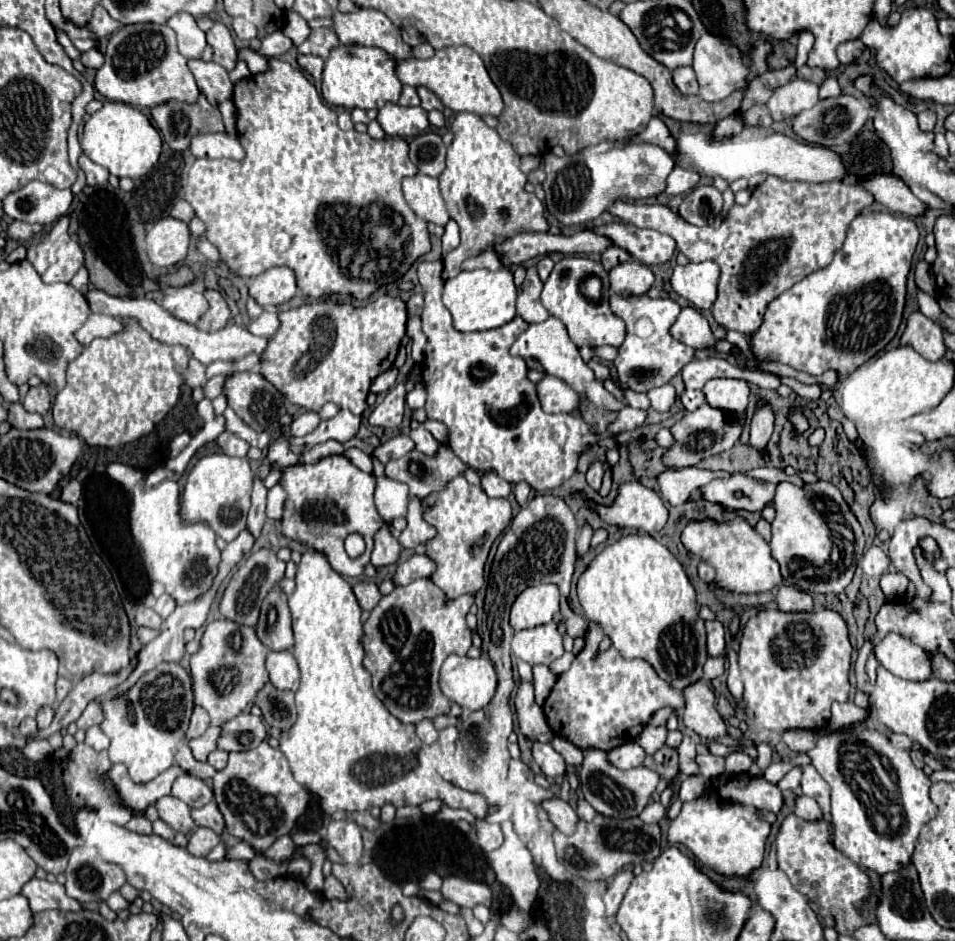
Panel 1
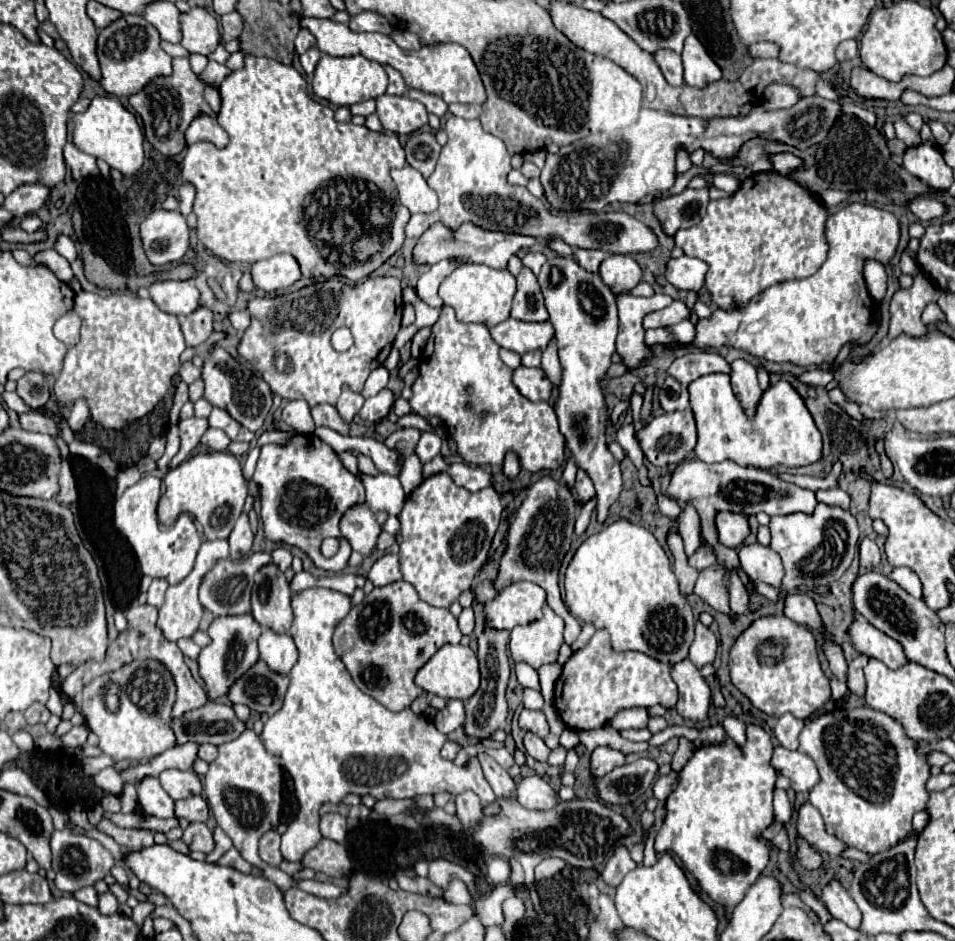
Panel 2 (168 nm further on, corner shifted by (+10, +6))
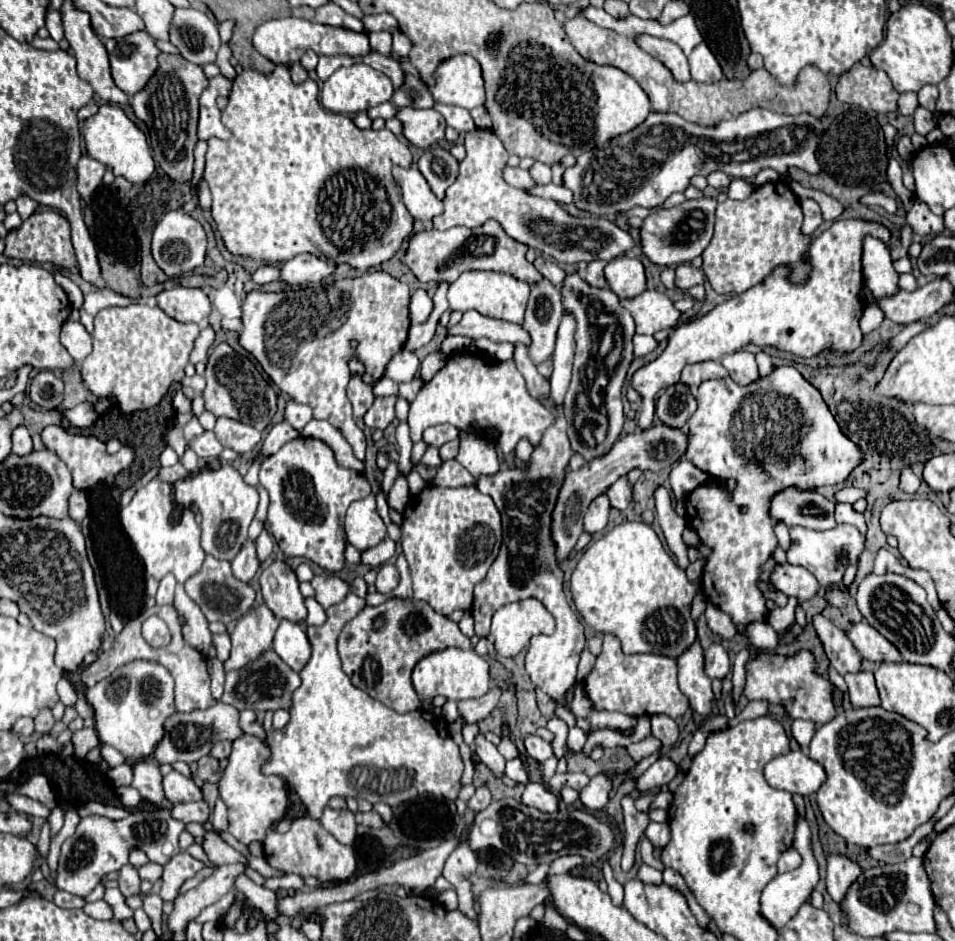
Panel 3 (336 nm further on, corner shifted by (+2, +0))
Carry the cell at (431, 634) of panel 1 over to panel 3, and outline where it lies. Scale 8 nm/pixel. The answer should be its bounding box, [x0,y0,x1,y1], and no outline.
[339,598,471,714]

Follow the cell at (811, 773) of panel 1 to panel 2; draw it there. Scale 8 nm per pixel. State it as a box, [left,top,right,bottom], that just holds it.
[771,746,819,792]

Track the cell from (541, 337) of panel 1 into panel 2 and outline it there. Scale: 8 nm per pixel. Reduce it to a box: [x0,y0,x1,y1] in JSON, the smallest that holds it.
[489,318,555,354]

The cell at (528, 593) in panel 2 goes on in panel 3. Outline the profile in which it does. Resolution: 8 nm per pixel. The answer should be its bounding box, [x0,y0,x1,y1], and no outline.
[489,598,555,656]

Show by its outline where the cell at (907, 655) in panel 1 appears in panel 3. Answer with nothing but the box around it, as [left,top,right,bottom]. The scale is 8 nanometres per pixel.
[847,620,903,664]

